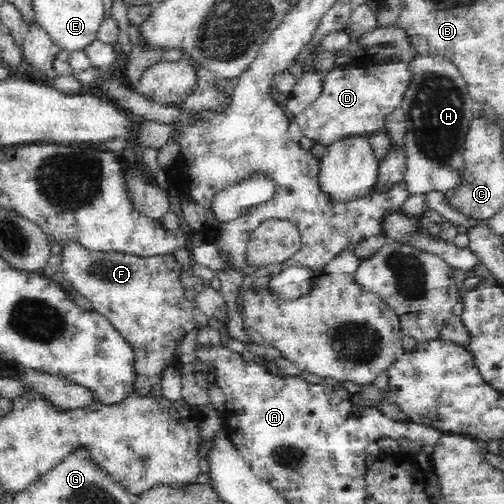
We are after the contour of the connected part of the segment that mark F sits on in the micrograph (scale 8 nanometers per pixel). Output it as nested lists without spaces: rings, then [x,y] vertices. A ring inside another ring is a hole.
[[[80,238],[66,240],[61,244],[60,274],[92,304],[93,311],[106,315],[112,326],[132,345],[136,359],[136,384],[138,394],[150,394],[156,384],[162,380],[162,371],[169,364],[176,363],[176,350],[188,332],[198,327],[194,318],[194,306],[186,299],[181,277],[185,275],[182,267],[172,254],[142,258],[135,254],[120,251],[90,250],[81,244]]]

